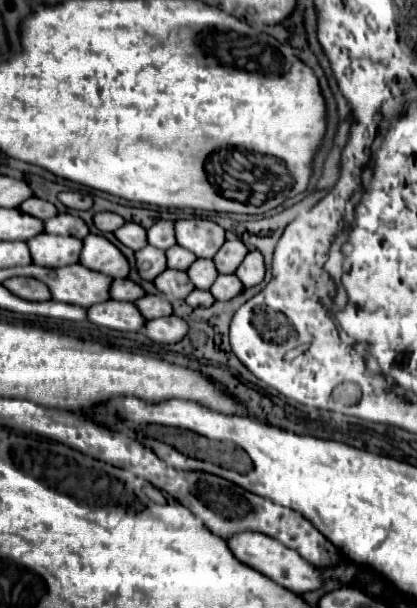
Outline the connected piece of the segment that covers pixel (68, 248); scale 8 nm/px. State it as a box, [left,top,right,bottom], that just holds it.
[28,234,82,268]

